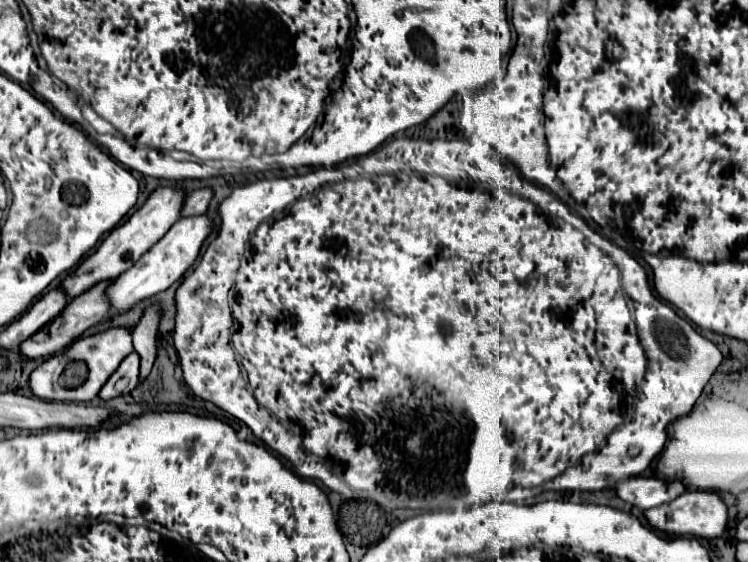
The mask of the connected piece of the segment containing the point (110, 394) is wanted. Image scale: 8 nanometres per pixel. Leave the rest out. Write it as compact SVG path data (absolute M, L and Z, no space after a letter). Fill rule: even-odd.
M131 352L129 356L123 358L121 366L107 380L107 384L99 392L99 398L109 400L119 394L129 394L137 384L139 384L139 356L137 352Z

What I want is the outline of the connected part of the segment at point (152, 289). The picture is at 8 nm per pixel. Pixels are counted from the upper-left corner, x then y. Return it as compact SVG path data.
M209 214L199 216L187 216L179 218L169 232L159 238L137 262L133 268L123 272L111 286L109 286L109 300L111 300L111 312L125 312L131 306L135 306L139 300L151 298L163 290L167 290L173 282L177 282L197 260L203 242L213 232L213 218Z

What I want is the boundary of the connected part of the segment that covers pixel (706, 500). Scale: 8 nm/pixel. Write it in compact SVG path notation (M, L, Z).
M691 490L683 496L679 496L679 500L673 500L671 504L653 508L645 512L647 522L657 528L663 530L667 534L677 534L677 536L697 536L697 538L717 538L727 530L727 522L729 522L729 510L727 504L723 502L719 492L713 490Z

